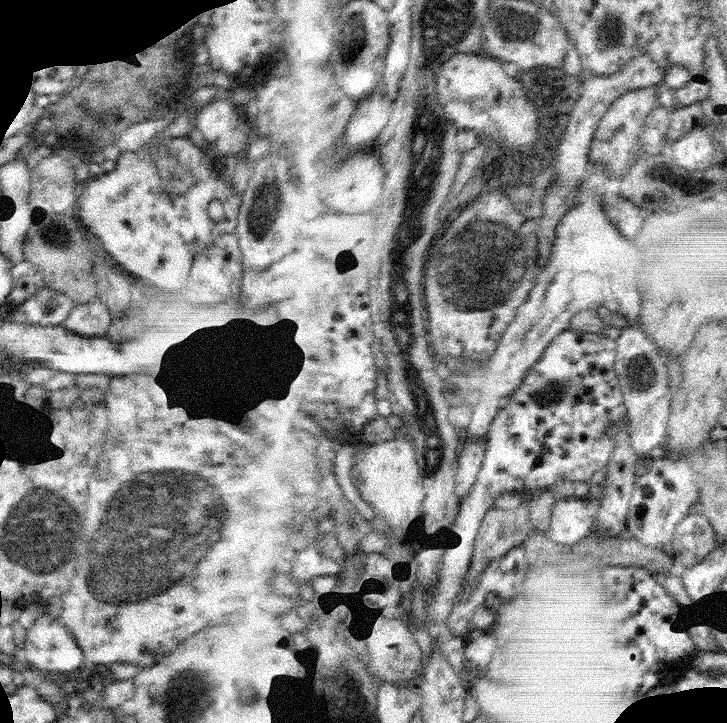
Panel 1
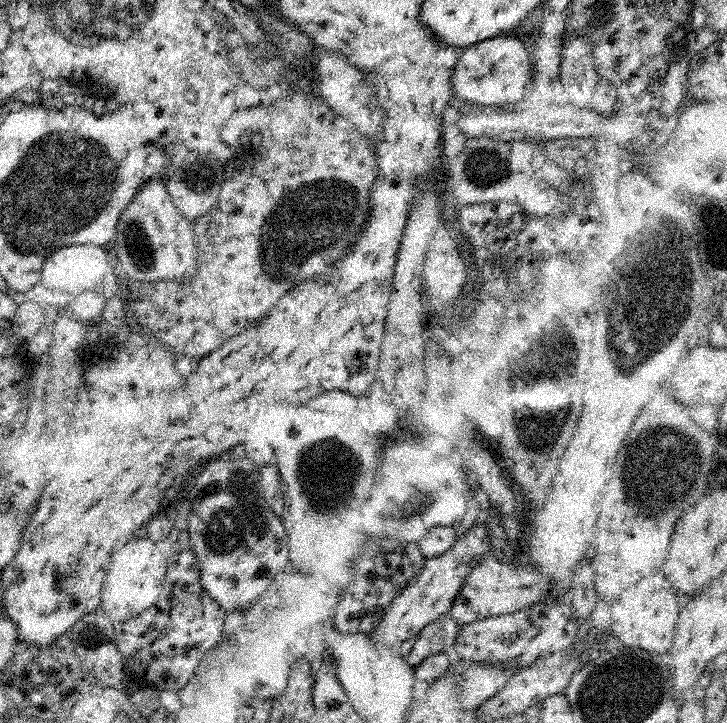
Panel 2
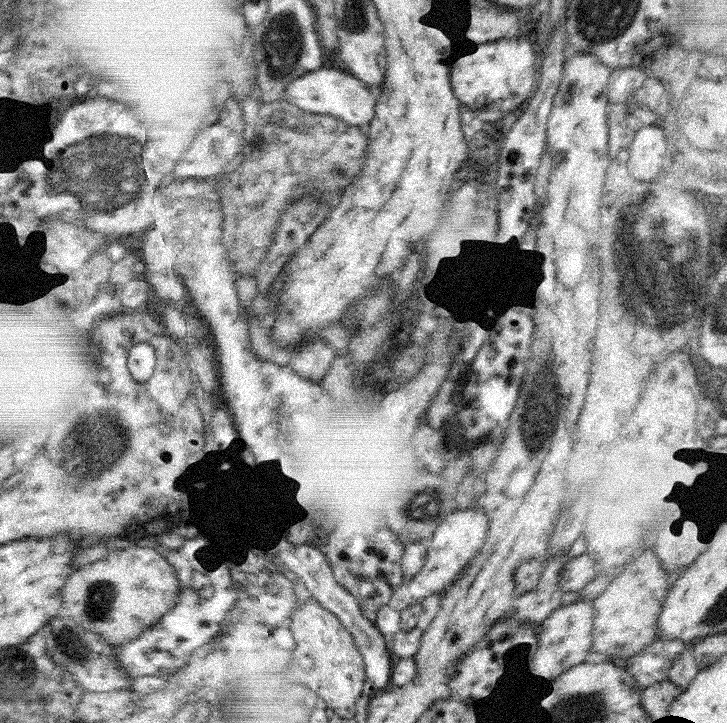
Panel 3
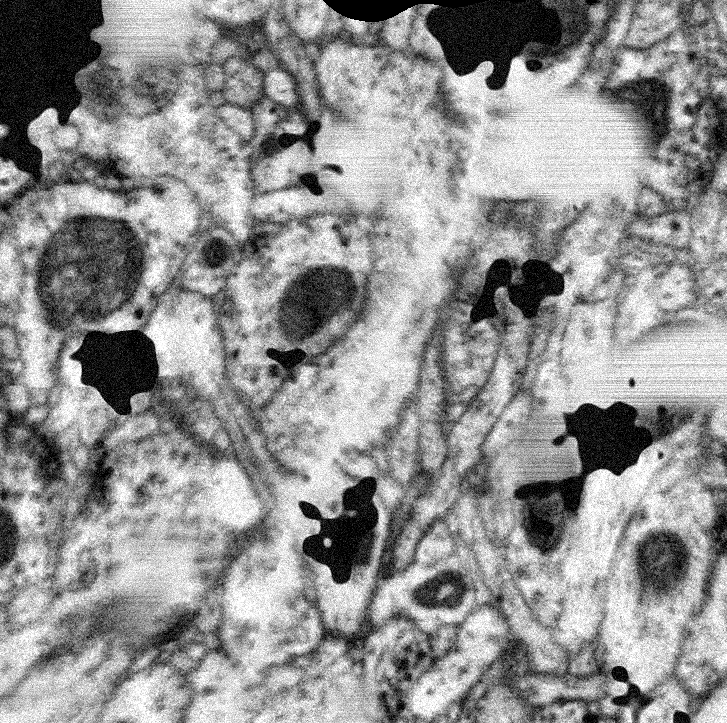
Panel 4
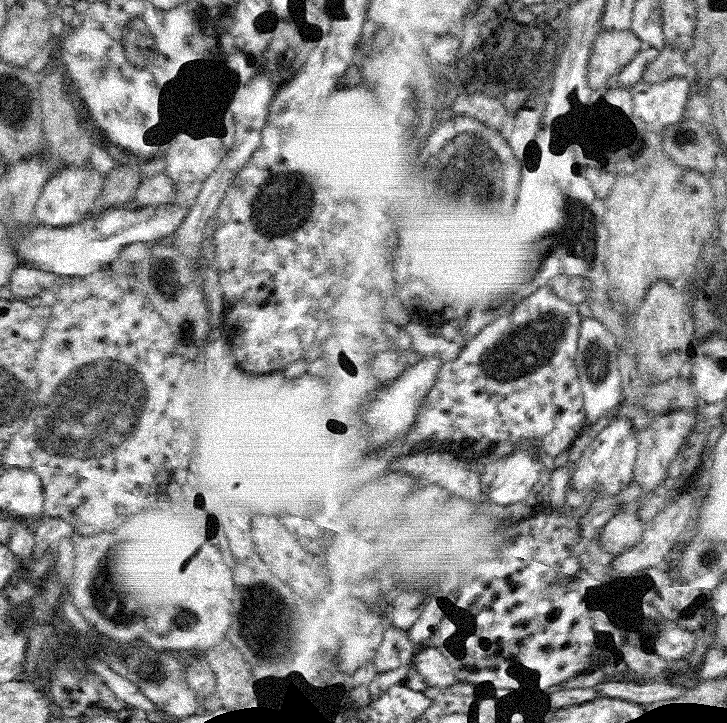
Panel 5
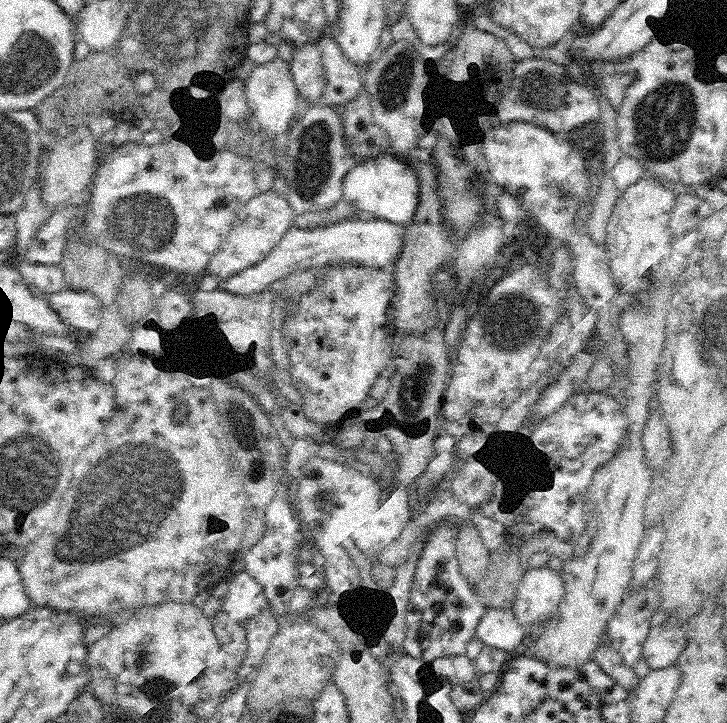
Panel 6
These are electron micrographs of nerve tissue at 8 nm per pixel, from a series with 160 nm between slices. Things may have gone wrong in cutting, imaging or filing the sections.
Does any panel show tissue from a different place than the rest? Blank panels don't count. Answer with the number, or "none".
none

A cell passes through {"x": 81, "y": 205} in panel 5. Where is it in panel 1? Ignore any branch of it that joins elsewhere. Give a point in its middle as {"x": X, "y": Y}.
{"x": 92, "y": 321}

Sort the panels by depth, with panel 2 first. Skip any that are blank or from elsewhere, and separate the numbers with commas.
2, 4, 3, 6, 1, 5

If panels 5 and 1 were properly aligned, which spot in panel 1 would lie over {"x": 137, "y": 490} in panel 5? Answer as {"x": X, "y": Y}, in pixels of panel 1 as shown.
{"x": 228, "y": 611}

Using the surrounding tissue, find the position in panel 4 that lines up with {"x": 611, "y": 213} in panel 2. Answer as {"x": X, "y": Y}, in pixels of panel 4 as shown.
{"x": 646, "y": 308}

